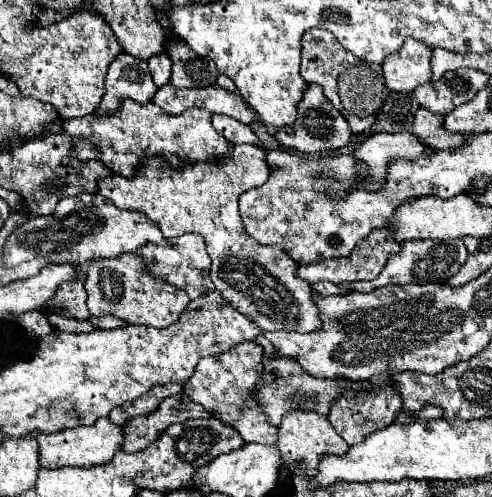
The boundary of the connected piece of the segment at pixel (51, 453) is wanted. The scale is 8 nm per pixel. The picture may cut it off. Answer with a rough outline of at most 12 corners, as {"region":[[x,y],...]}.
{"region":[[107,416],[39,434],[41,468],[109,462],[123,444]]}

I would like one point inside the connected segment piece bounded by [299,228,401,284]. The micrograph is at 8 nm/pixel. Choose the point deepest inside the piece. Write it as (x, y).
(365, 262)

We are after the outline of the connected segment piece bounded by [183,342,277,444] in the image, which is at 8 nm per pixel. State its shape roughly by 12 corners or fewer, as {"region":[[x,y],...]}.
{"region":[[263,348],[201,358],[185,396],[217,412],[245,442],[273,444],[251,392]]}

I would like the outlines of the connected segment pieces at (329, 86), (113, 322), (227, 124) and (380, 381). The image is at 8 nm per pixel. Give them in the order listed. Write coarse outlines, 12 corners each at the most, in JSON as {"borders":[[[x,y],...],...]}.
{"borders":[[[327,30],[303,34],[301,76],[353,134],[411,130],[419,102]],[[117,316],[89,318],[97,328],[123,328]],[[231,116],[211,124],[233,144],[261,144],[249,126]],[[389,374],[375,392],[337,398],[329,422],[349,444],[395,422],[401,396]]]}

